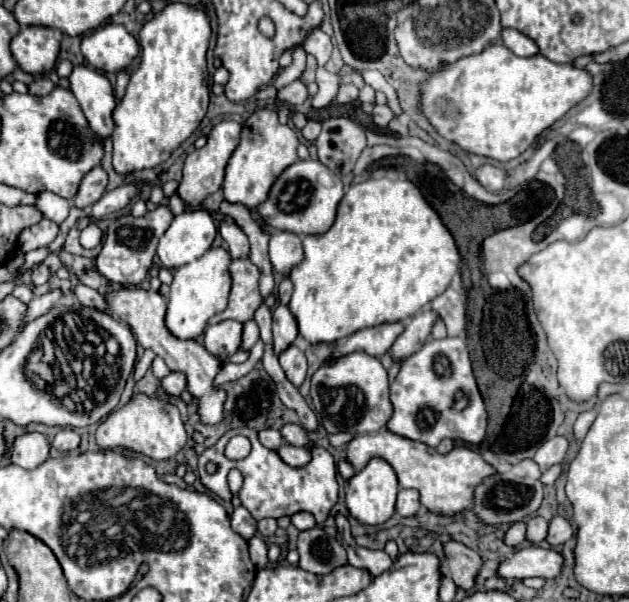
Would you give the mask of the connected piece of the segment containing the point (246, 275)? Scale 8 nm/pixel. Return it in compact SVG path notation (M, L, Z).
M232 260L230 274L232 274L230 302L228 302L226 310L212 316L208 320L208 324L218 324L228 318L246 322L264 304L264 298L260 294L260 286L258 286L260 272L250 260Z

